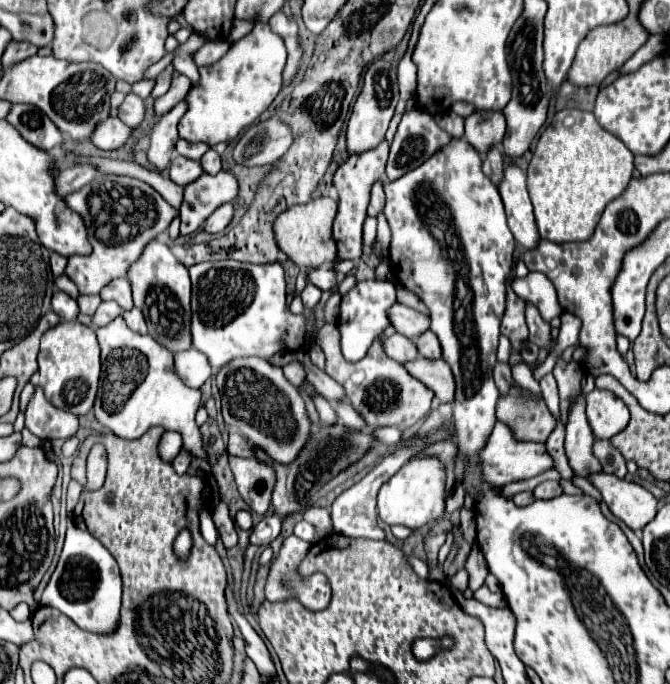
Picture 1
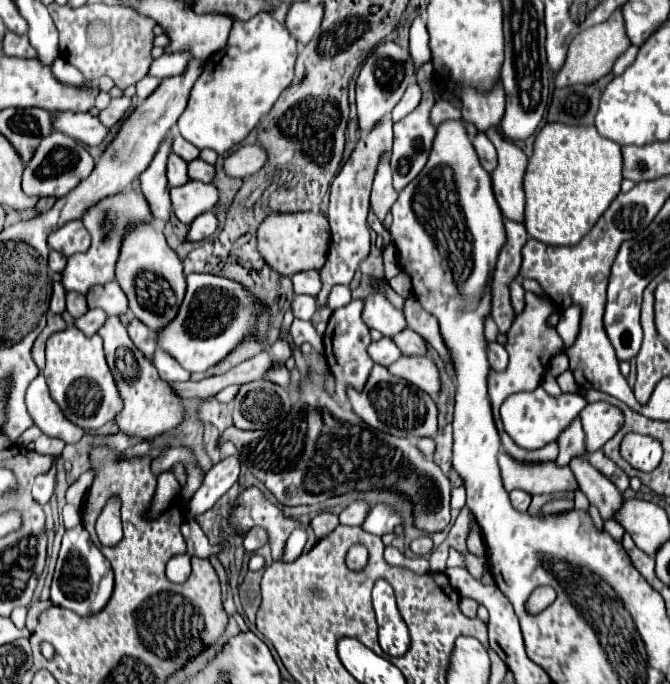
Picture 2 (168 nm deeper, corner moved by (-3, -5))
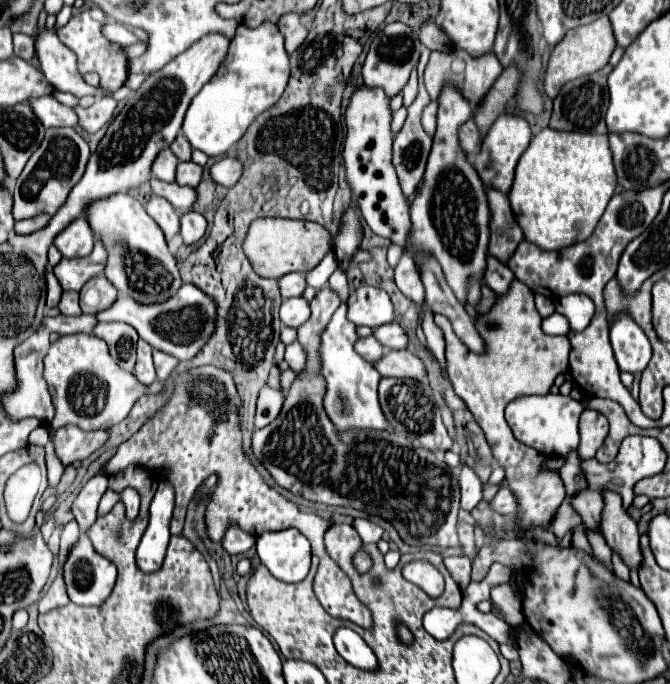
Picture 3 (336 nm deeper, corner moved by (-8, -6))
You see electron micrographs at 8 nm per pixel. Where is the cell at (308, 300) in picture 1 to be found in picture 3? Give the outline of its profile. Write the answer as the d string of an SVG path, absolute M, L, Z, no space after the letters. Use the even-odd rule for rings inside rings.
M301 296L299 298L287 298L283 300L281 304L281 310L279 310L279 318L285 326L291 326L291 328L299 328L303 322L307 322L311 310L309 310L309 302L303 300Z

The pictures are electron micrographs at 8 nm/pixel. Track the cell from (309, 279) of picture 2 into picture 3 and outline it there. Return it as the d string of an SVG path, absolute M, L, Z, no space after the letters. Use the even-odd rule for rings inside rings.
M287 274L283 278L279 278L279 292L283 298L291 298L291 296L301 296L305 290L305 274Z

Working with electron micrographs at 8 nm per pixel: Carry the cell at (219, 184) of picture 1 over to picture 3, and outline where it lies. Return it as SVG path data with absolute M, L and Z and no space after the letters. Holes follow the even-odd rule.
M155 178L149 180L149 190L151 190L151 194L165 198L179 212L189 212L191 206L195 204L195 198L197 198L195 196L195 188L179 186L175 182L167 184L167 182L161 182L161 180L155 180Z

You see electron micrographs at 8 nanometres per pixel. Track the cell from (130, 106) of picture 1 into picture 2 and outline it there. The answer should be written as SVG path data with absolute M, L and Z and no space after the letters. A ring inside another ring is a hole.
M120 97L120 99L112 99L112 103L108 105L108 109L104 109L100 113L100 121L106 127L116 127L122 123L122 119L126 119L126 115L130 115L132 111L132 99L130 97Z

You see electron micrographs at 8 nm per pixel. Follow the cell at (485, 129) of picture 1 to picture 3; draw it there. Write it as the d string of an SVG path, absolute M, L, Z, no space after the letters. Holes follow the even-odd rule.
M463 50L431 52L429 64L425 68L425 88L427 88L429 96L431 96L431 100L437 100L443 84L455 84L457 88L461 88L465 98L475 106L475 104L479 104L483 100L483 96L493 86L493 82L501 74L501 70L503 70L503 66L499 64L499 60L497 60L497 56L493 52L489 52L487 56L471 56L469 52L463 52Z

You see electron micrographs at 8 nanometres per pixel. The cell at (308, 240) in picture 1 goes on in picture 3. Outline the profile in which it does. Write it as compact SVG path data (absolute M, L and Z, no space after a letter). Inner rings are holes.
M257 218L243 240L243 252L261 278L281 278L289 272L309 272L331 250L331 234L317 222Z

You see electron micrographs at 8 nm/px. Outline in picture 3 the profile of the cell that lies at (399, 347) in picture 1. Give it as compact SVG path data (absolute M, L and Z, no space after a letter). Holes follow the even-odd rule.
M367 336L367 338L359 338L357 342L355 342L355 350L365 358L365 360L369 360L369 362L375 362L375 360L379 360L381 356L383 356L383 346L373 338L373 336Z

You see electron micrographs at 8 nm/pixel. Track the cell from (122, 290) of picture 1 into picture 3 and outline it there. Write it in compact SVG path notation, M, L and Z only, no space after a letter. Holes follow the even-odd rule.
M95 276L81 288L79 294L81 294L81 310L85 314L95 314L109 308L115 302L117 290L105 276Z

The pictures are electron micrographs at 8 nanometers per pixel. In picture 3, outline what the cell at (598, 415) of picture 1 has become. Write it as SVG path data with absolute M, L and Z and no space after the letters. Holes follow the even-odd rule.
M583 410L583 416L579 420L579 436L581 436L581 442L579 442L579 458L583 460L589 460L595 456L595 452L601 448L605 436L609 432L609 424L607 424L607 418L597 412L597 410Z

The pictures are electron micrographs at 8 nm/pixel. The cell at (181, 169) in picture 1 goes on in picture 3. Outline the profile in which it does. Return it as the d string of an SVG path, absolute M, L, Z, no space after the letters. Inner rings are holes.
M163 150L155 158L155 164L151 166L151 174L163 182L175 182L175 166L177 166L177 158L173 156L173 152Z

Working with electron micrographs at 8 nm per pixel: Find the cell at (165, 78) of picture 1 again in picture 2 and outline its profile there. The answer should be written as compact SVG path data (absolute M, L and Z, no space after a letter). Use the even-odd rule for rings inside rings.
M146 76L136 84L136 95L139 98L146 99L160 84L156 77Z

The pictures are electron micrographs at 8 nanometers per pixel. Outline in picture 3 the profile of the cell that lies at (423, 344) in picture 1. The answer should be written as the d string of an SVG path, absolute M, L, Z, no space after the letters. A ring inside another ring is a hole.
M397 322L375 328L373 336L381 342L381 346L385 350L403 350L403 348L407 348L407 334L403 332L403 328Z

